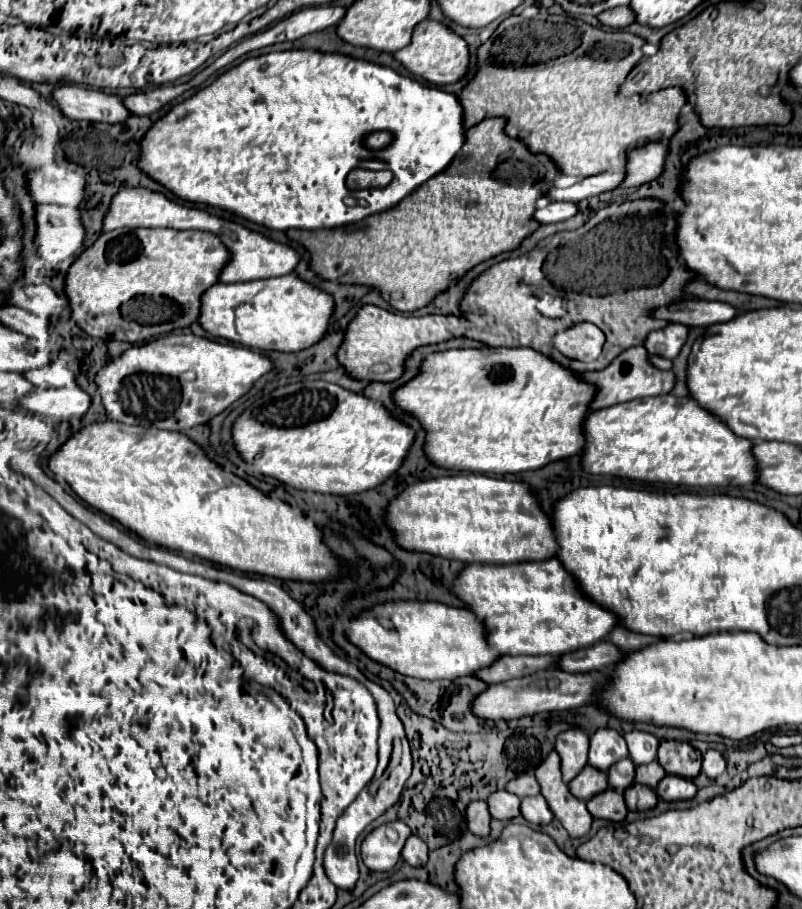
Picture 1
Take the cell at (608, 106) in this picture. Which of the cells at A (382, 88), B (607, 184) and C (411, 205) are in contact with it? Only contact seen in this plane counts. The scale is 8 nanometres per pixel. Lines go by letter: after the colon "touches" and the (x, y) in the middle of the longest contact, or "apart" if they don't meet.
A: touches (461, 102)
B: touches (603, 172)
C: touches (496, 116)

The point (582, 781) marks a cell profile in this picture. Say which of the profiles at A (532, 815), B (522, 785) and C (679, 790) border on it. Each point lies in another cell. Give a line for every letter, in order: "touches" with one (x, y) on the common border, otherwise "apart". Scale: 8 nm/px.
A: apart
B: apart
C: apart

